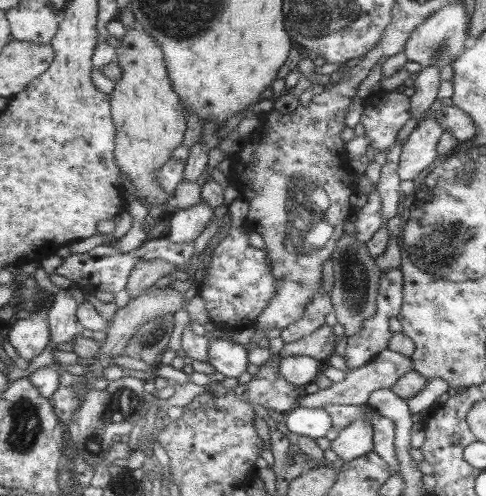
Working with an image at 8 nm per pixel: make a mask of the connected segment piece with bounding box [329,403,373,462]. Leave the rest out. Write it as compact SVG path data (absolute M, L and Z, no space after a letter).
M363 403L362 406L365 408L363 415L344 426L329 443L330 449L344 462L373 451L371 423L367 419L372 408L367 403Z

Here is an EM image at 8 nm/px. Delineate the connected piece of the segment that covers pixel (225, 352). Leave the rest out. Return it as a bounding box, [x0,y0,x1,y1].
[206,338,247,379]

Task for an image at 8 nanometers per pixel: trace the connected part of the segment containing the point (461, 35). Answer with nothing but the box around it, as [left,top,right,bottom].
[403,1,467,69]

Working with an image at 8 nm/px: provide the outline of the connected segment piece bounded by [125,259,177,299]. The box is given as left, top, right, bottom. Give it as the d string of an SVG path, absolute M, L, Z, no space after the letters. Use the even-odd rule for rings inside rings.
M158 259L138 261L138 264L135 264L135 267L130 271L130 275L127 277L127 284L125 285L129 298L138 297L143 290L153 285L158 278L167 276L176 269L175 266L166 264Z

